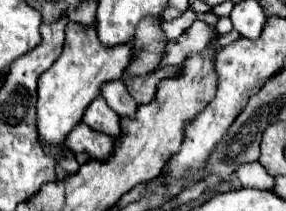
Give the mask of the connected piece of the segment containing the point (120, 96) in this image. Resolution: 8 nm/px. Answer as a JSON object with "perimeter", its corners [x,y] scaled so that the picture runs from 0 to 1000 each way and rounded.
{"perimeter":[[[427,379],[406,389],[371,389],[357,408],[357,464],[378,483],[378,502],[413,531],[420,550],[469,550],[483,493],[469,483],[469,464],[448,445],[441,408]]]}

